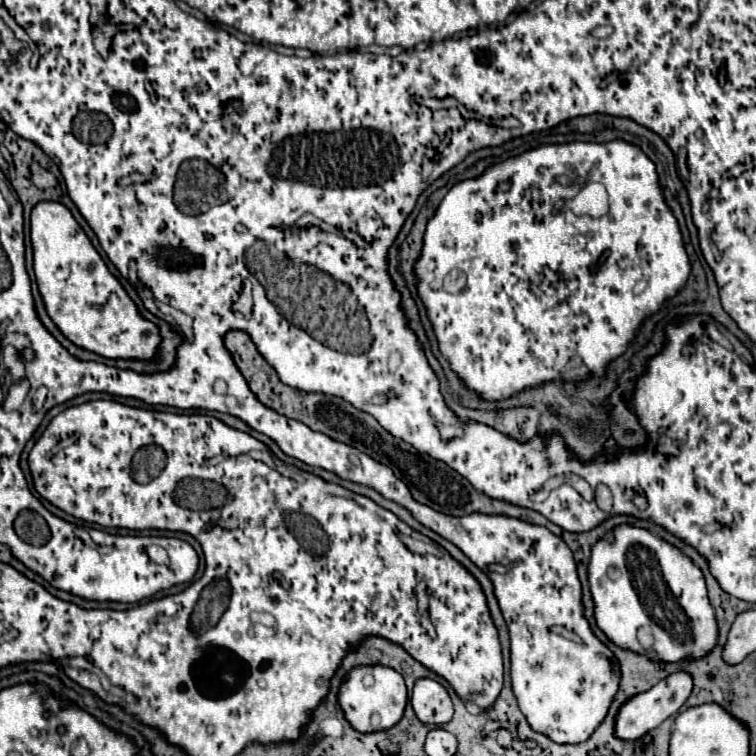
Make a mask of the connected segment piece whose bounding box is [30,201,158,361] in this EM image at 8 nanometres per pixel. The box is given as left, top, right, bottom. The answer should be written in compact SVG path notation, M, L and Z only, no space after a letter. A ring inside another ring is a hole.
M40 201L32 207L30 213L30 241L34 249L34 273L38 291L46 305L48 317L56 323L62 335L74 345L102 355L106 359L138 359L152 361L158 355L158 327L142 317L136 303L124 291L120 281L108 271L104 259L94 249L78 221L72 217L68 207L58 201ZM92 305L102 305L102 311L96 311Z

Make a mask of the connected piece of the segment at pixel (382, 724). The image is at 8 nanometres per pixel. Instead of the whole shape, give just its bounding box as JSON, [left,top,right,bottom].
[338,665,406,733]

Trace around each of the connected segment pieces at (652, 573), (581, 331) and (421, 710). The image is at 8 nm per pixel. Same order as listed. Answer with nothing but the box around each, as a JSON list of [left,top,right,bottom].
[[588,523,718,663],[414,141,690,401],[410,679,454,727]]

